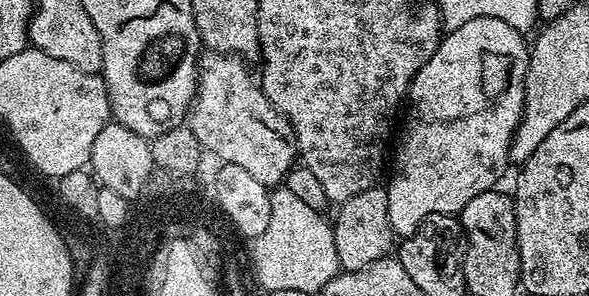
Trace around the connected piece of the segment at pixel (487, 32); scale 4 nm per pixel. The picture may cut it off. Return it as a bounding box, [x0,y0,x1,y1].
[386,18,530,238]

